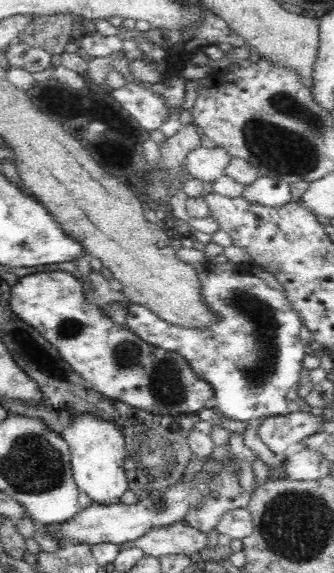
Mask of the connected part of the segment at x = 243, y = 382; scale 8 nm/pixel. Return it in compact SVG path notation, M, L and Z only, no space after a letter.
M231 261L210 264L204 271L197 272L197 275L203 302L208 304L216 315L220 315L220 321L200 328L186 328L159 319L144 306L129 303L126 320L129 329L144 342L183 356L194 374L212 386L214 400L216 400L215 408L224 418L238 422L253 422L264 416L298 412L302 403L299 397L294 395L294 391L297 391L297 382L302 381L303 358L307 354L299 335L303 322L292 309L286 295L282 291L274 290L251 272L240 272L236 263Z

